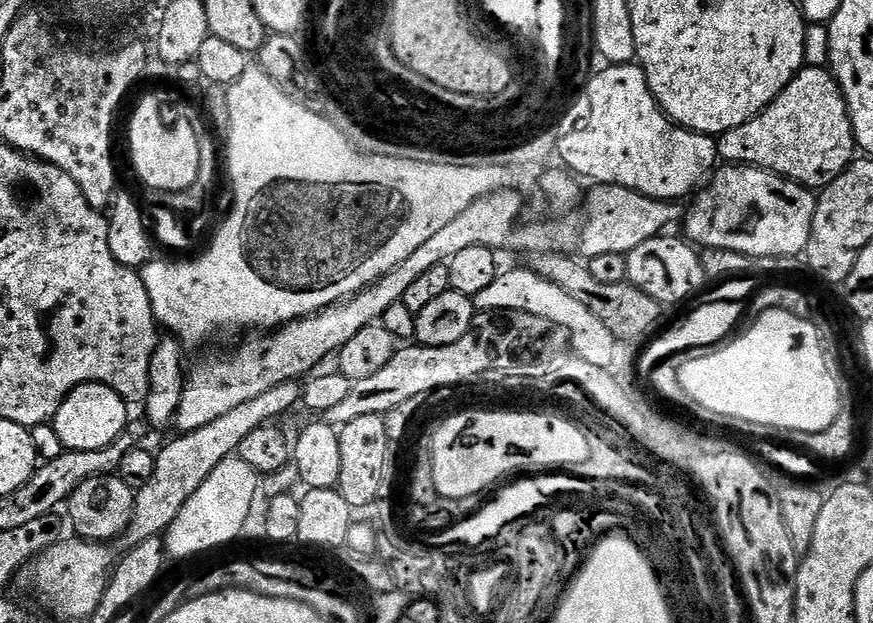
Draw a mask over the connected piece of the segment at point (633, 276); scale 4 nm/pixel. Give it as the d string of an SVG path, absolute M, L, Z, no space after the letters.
M661 234L650 238L650 242L642 242L642 246L634 246L634 250L630 250L626 254L628 257L627 283L634 285L635 288L646 294L650 294L650 298L654 298L658 303L665 306L680 304L683 300L690 299L706 283L701 253L687 239L675 240L674 237L668 235L672 234Z

